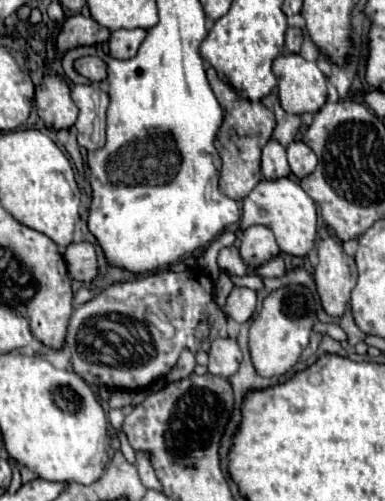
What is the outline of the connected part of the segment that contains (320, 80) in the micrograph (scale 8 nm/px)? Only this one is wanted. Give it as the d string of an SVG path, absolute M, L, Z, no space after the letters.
M283 53L273 61L273 73L279 81L279 101L287 113L317 113L327 101L327 77L321 73L315 61L305 61L301 55Z

